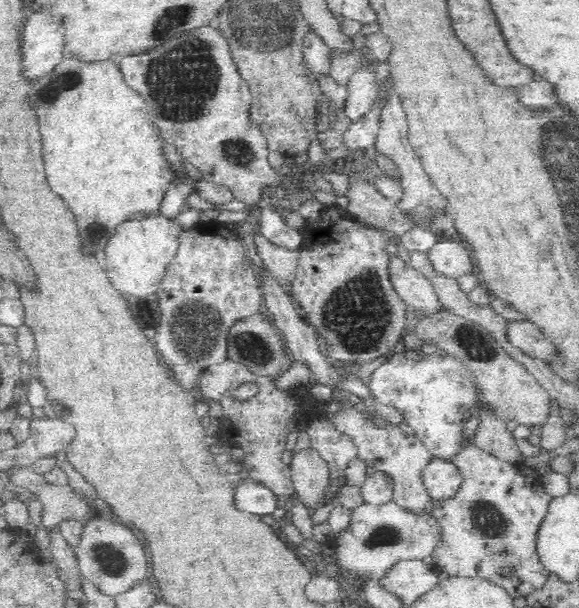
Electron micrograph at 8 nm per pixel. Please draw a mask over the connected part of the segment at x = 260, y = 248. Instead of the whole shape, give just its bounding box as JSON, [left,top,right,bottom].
[254,232,298,282]

